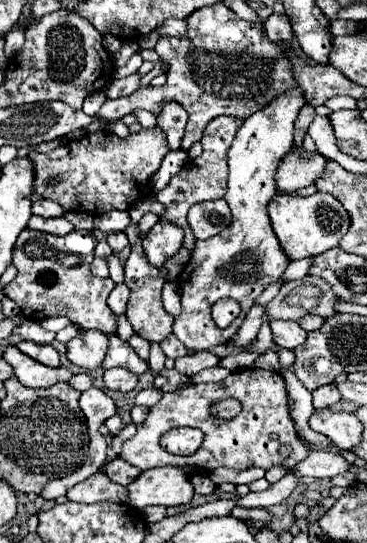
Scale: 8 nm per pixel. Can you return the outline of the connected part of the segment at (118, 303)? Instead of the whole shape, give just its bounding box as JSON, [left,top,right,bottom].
[108,283,130,315]

